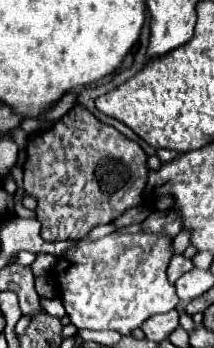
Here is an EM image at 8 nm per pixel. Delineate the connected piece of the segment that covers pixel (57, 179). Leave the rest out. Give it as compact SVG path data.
M80 103L74 105L74 109L70 109L62 119L58 119L52 129L48 129L48 131L44 131L44 133L38 133L36 137L30 137L26 153L28 153L28 159L26 159L26 165L24 165L24 191L26 191L26 195L32 195L32 197L38 201L38 205L36 205L36 219L38 219L40 225L42 225L40 235L42 235L42 239L46 239L46 241L62 241L62 239L64 239L64 241L68 241L68 239L80 241L80 239L86 239L88 233L90 233L96 225L112 223L112 221L114 221L116 217L120 217L126 209L136 207L136 205L142 203L144 187L146 187L146 181L148 181L148 167L146 167L146 155L144 155L144 151L140 149L138 143L134 143L134 141L126 139L124 135L120 135L114 127L100 123L100 121L98 121L84 105L80 105Z

